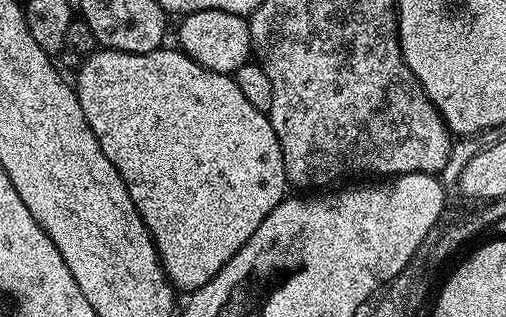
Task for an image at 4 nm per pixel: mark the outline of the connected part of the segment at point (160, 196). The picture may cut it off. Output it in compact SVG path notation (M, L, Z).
M98 48L93 51L90 58L84 59L76 67L77 82L75 89L79 108L83 108L83 116L87 116L87 124L91 124L91 132L95 132L95 140L99 140L99 148L103 148L103 156L115 164L119 176L123 176L123 184L127 184L127 192L148 228L149 235L153 237L153 243L157 254L161 257L161 267L165 269L165 277L178 291L192 292L203 288L207 280L211 280L251 240L255 228L267 220L267 216L277 205L282 202L287 194L287 179L285 177L285 165L283 164L283 152L279 148L279 140L275 136L275 128L271 128L269 115L259 112L239 92L239 84L235 84L232 76L211 72L203 68L195 60L191 60L180 48L162 48L152 50L146 54L132 54L131 52L119 52L118 50L106 50Z

